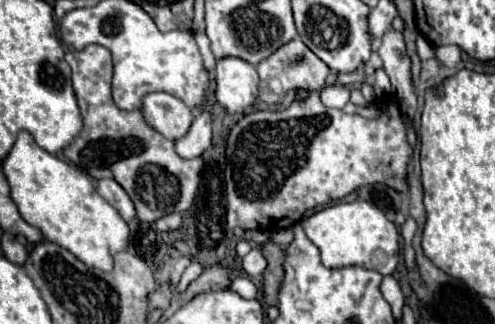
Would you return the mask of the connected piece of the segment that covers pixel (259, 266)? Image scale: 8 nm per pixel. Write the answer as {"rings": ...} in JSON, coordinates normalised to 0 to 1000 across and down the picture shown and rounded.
{"rings":[[[513,765],[505,784],[493,790],[489,821],[493,821],[493,833],[501,840],[501,852],[517,858],[517,852],[529,852],[529,840],[533,840],[537,821],[541,821],[541,809],[537,809],[529,772],[525,772],[525,765]]]}

